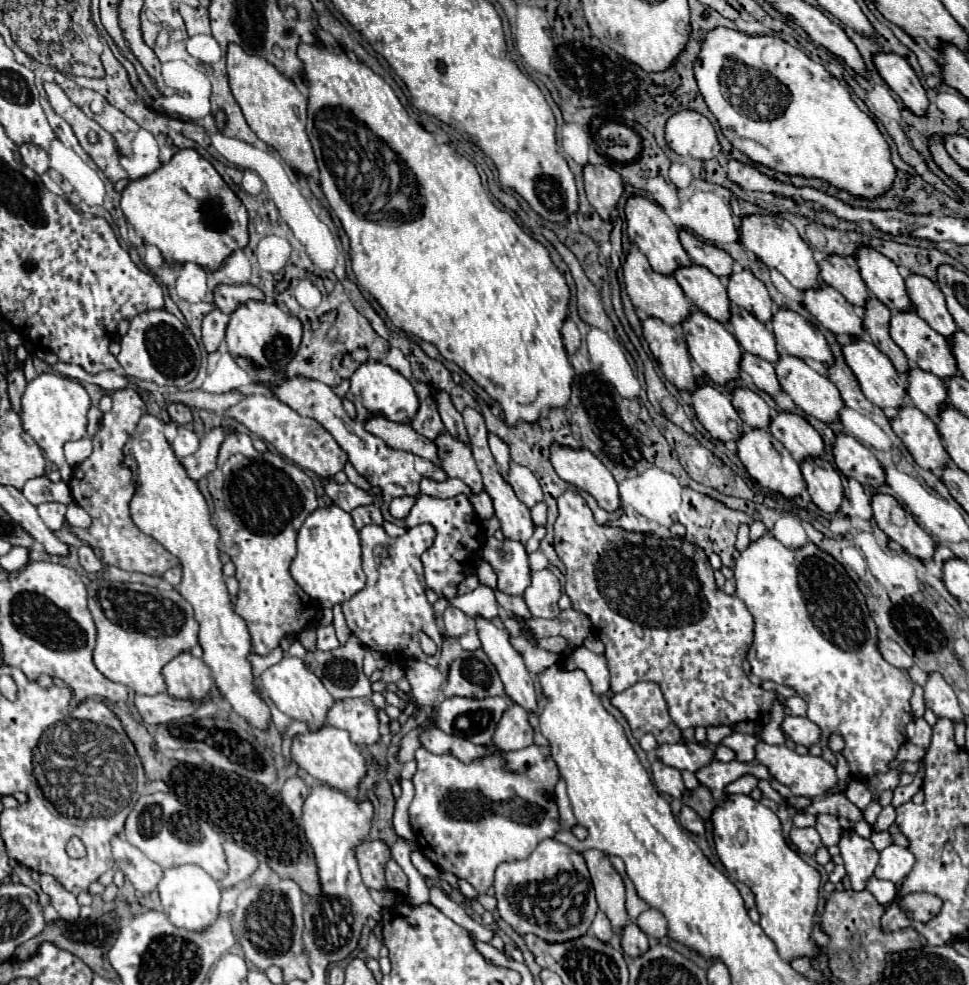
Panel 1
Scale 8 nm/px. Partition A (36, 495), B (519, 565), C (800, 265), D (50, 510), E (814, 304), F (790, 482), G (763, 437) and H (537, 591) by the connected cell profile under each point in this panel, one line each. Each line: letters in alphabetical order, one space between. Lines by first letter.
A
B
C
D
E
F G
H

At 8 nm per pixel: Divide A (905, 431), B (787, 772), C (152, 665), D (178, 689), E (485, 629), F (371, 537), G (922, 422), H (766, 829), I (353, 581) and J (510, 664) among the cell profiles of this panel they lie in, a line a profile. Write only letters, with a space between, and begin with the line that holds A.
A G
B
C
D
E J
F
H
I

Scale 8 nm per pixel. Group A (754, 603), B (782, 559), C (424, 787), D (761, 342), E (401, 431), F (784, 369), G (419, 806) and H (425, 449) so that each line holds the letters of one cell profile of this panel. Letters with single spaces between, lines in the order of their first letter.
A B
C G
D
E H
F

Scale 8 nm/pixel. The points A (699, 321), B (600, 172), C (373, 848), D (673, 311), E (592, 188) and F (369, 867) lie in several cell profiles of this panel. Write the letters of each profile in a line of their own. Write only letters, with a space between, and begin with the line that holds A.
A
B E
C F
D

